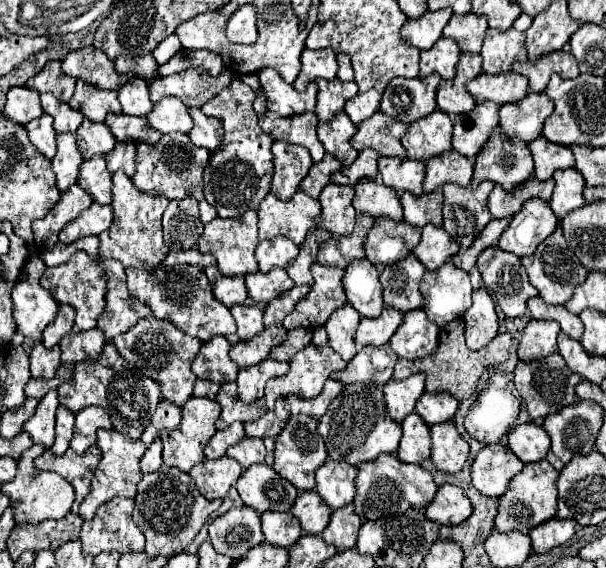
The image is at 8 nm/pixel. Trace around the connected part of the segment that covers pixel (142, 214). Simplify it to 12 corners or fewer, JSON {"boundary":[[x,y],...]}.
{"boundary":[[113,175],[115,219],[101,259],[155,269],[169,253],[161,215],[169,201]]}

